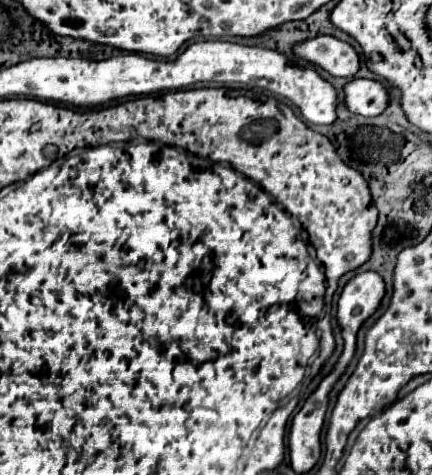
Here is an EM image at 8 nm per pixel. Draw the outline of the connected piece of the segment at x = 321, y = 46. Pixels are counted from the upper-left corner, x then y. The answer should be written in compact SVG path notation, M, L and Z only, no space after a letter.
M316 36L296 42L292 46L292 52L296 58L306 60L332 76L352 78L360 68L360 58L356 50L334 36Z

